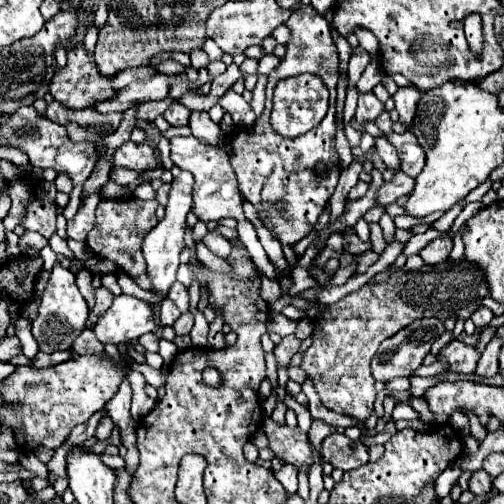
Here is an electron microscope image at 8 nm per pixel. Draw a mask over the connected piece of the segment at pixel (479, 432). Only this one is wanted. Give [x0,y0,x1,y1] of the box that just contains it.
[460,408,487,444]

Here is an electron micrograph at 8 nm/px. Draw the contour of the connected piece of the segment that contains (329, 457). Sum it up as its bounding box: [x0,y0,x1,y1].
[322,431,368,472]

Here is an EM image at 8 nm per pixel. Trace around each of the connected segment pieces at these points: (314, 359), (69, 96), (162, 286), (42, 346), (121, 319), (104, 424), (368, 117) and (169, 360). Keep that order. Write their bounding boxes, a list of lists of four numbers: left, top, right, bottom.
[[300,259,488,421],[50,45,114,109],[142,171,192,295],[32,263,88,353],[94,295,156,345],[96,417,114,441],[354,93,384,123],[159,339,178,365]]

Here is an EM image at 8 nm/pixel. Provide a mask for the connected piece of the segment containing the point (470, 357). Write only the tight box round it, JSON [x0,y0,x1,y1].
[438,341,480,373]

